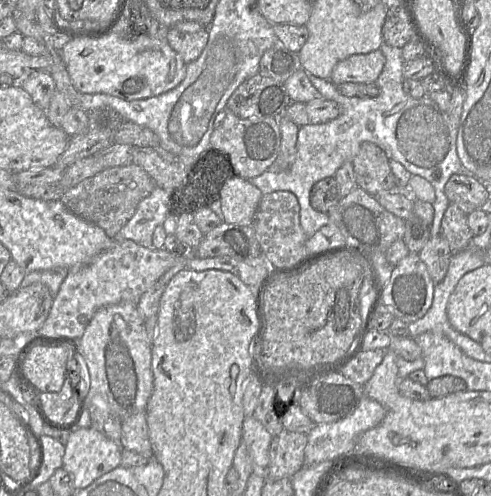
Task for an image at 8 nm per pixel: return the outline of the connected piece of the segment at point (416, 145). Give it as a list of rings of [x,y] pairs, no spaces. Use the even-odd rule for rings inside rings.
[[[383,42],[380,50],[386,62],[376,81],[380,89],[376,98],[344,96],[329,79],[308,74],[310,83],[322,98],[339,104],[340,115],[326,123],[299,127],[297,156],[290,168],[283,171],[268,168],[260,175],[248,180],[260,189],[262,195],[274,191],[293,193],[300,206],[300,225],[307,237],[312,236],[329,221],[327,213],[316,211],[310,204],[312,186],[324,178],[334,177],[344,162],[352,162],[363,142],[376,144],[387,153],[389,160],[398,161],[412,175],[421,176],[432,184],[435,189],[435,201],[433,202],[434,219],[431,236],[441,235],[441,221],[450,204],[445,193],[445,185],[451,175],[464,170],[457,155],[458,127],[452,124],[448,113],[442,111],[428,94],[415,99],[404,92],[405,62],[401,48],[392,47]]]

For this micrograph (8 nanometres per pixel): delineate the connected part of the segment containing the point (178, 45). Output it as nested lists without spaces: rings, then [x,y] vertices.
[[[178,23],[168,29],[166,42],[188,64],[196,60],[205,48],[209,34],[204,26]]]

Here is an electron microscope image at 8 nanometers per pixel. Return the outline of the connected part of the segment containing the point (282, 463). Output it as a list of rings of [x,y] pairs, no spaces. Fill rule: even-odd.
[[[283,430],[272,438],[269,448],[267,479],[292,478],[303,466],[308,435]]]

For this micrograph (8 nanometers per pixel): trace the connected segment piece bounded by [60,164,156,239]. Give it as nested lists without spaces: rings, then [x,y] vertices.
[[[129,164],[103,169],[76,186],[66,190],[60,200],[77,217],[102,228],[111,239],[134,215],[139,202],[155,188],[151,177],[138,165]]]

